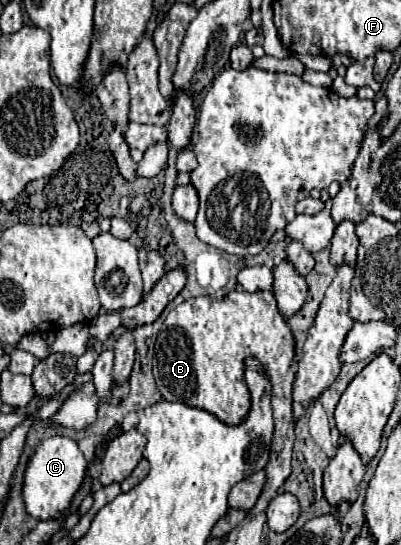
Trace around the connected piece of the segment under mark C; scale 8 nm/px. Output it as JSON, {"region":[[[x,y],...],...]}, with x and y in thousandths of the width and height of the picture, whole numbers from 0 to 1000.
{"region":[[[127,800],[92,815],[57,870],[57,921],[67,939],[92,954],[122,954],[157,943],[182,906],[197,899],[217,866],[217,844],[192,811],[167,800]]]}

